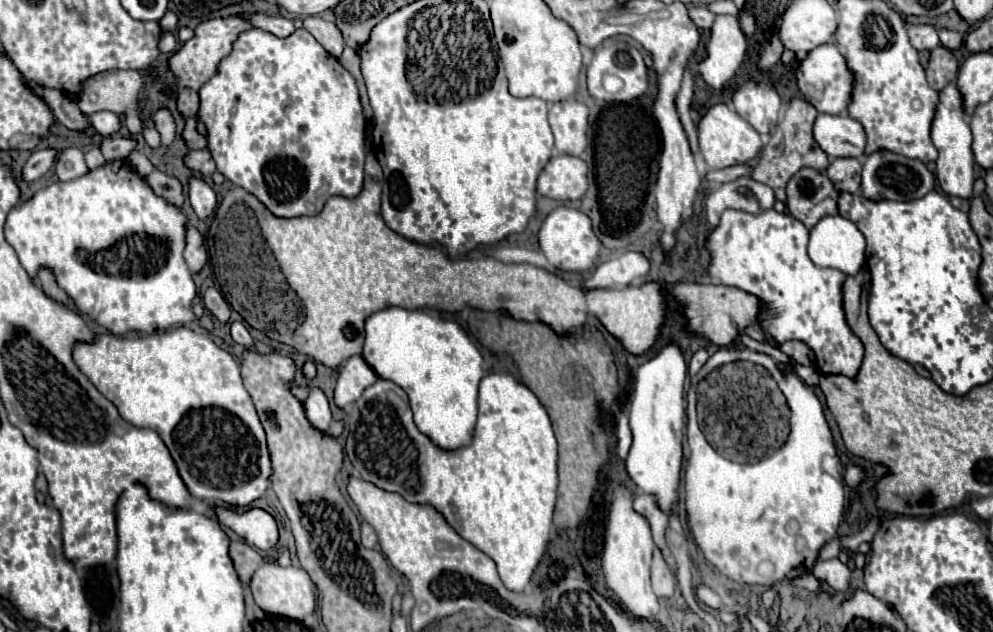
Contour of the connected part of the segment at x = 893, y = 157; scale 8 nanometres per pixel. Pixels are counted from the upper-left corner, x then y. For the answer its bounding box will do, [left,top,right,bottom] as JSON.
[862,150,936,200]

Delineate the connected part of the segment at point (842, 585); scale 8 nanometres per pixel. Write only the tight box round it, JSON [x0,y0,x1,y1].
[814,558,850,592]

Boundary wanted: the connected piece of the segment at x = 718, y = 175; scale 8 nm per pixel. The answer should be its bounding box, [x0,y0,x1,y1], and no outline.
[708,164,752,182]

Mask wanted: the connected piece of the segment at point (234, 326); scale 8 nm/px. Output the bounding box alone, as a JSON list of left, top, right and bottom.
[230,322,252,348]

